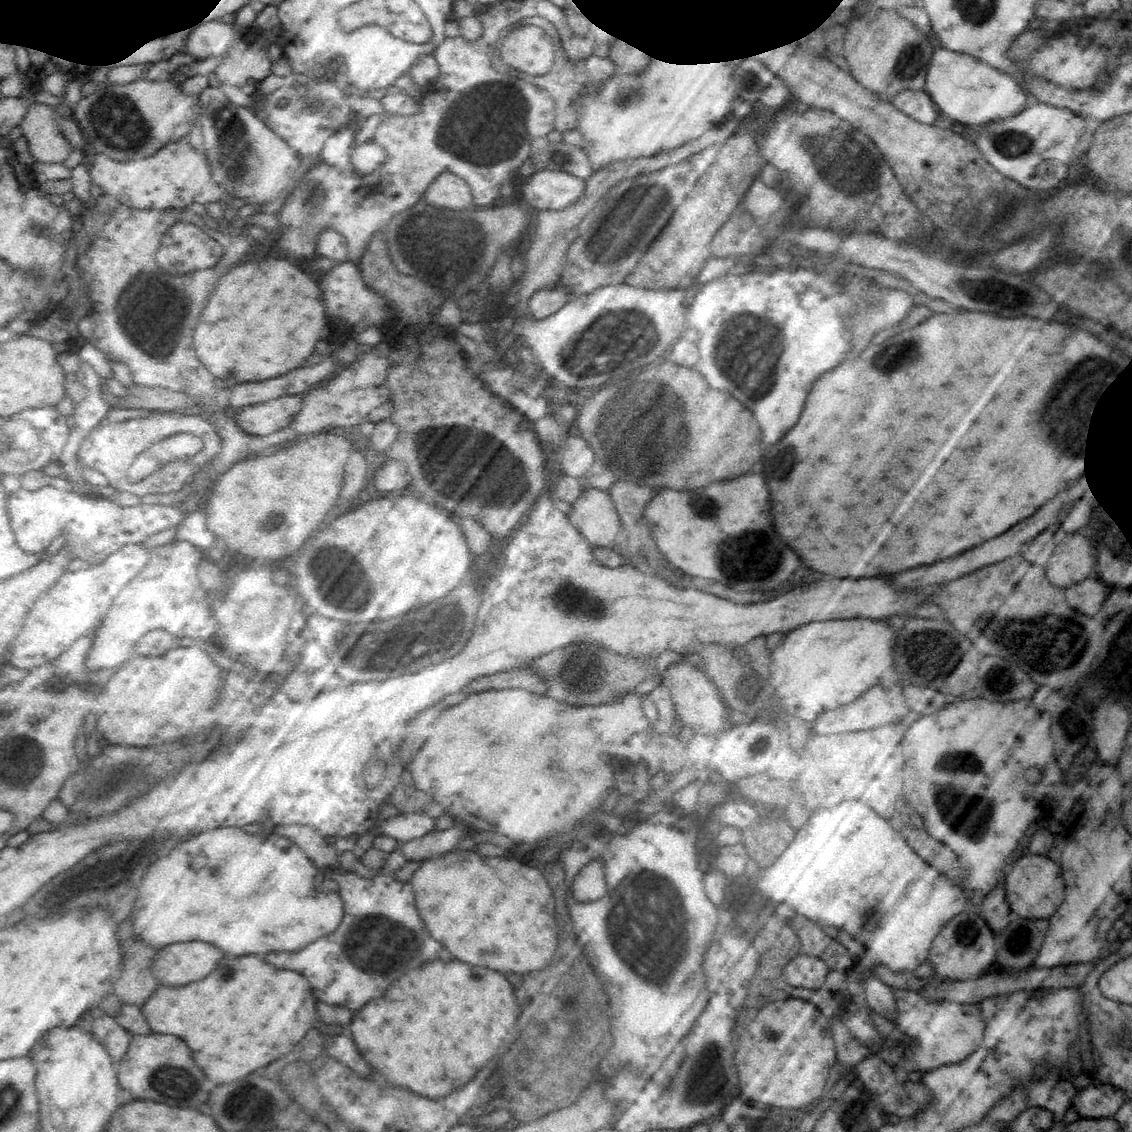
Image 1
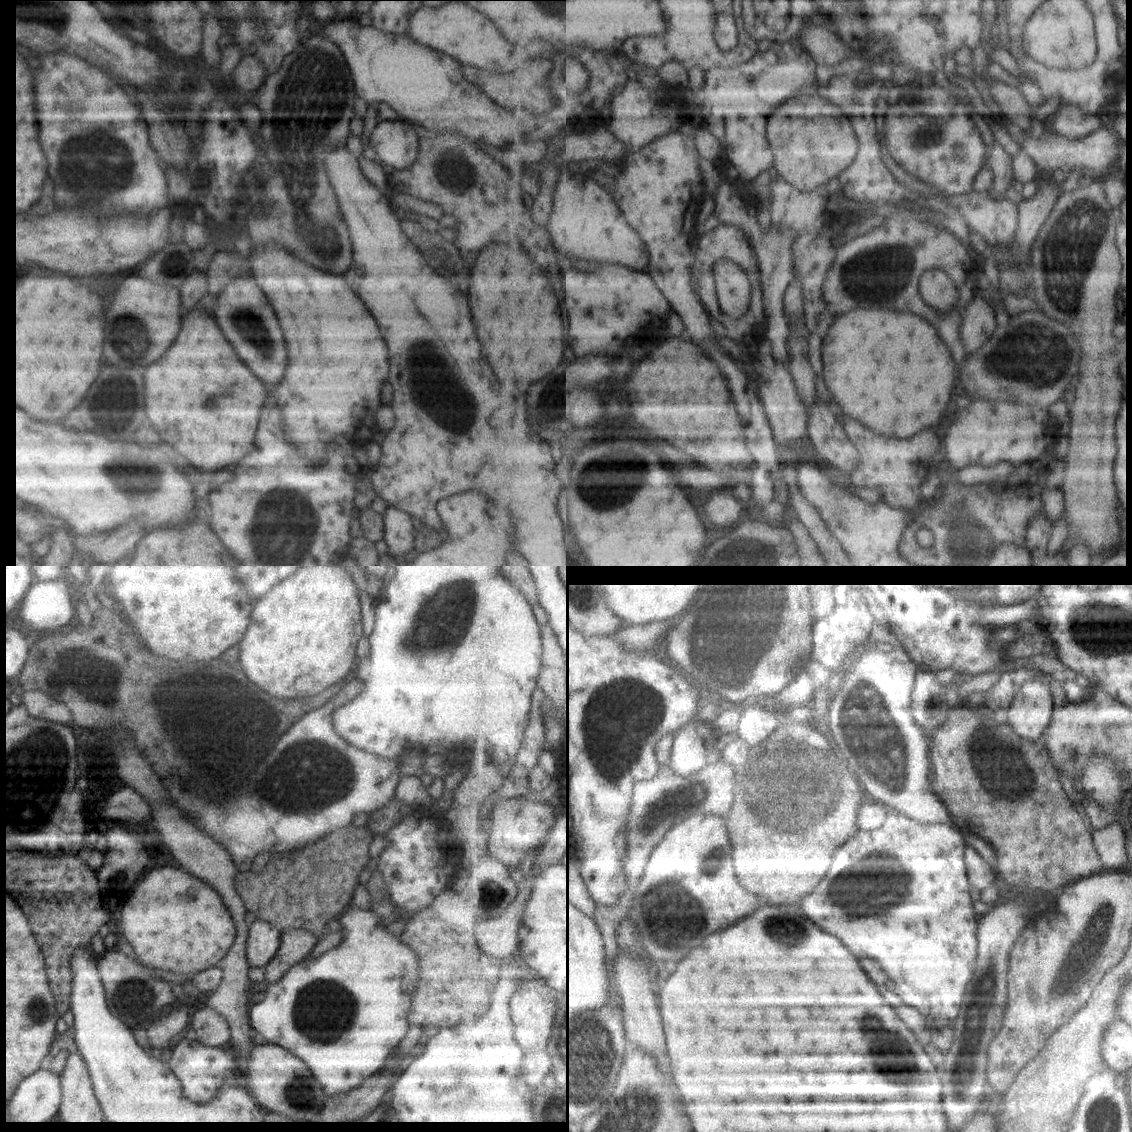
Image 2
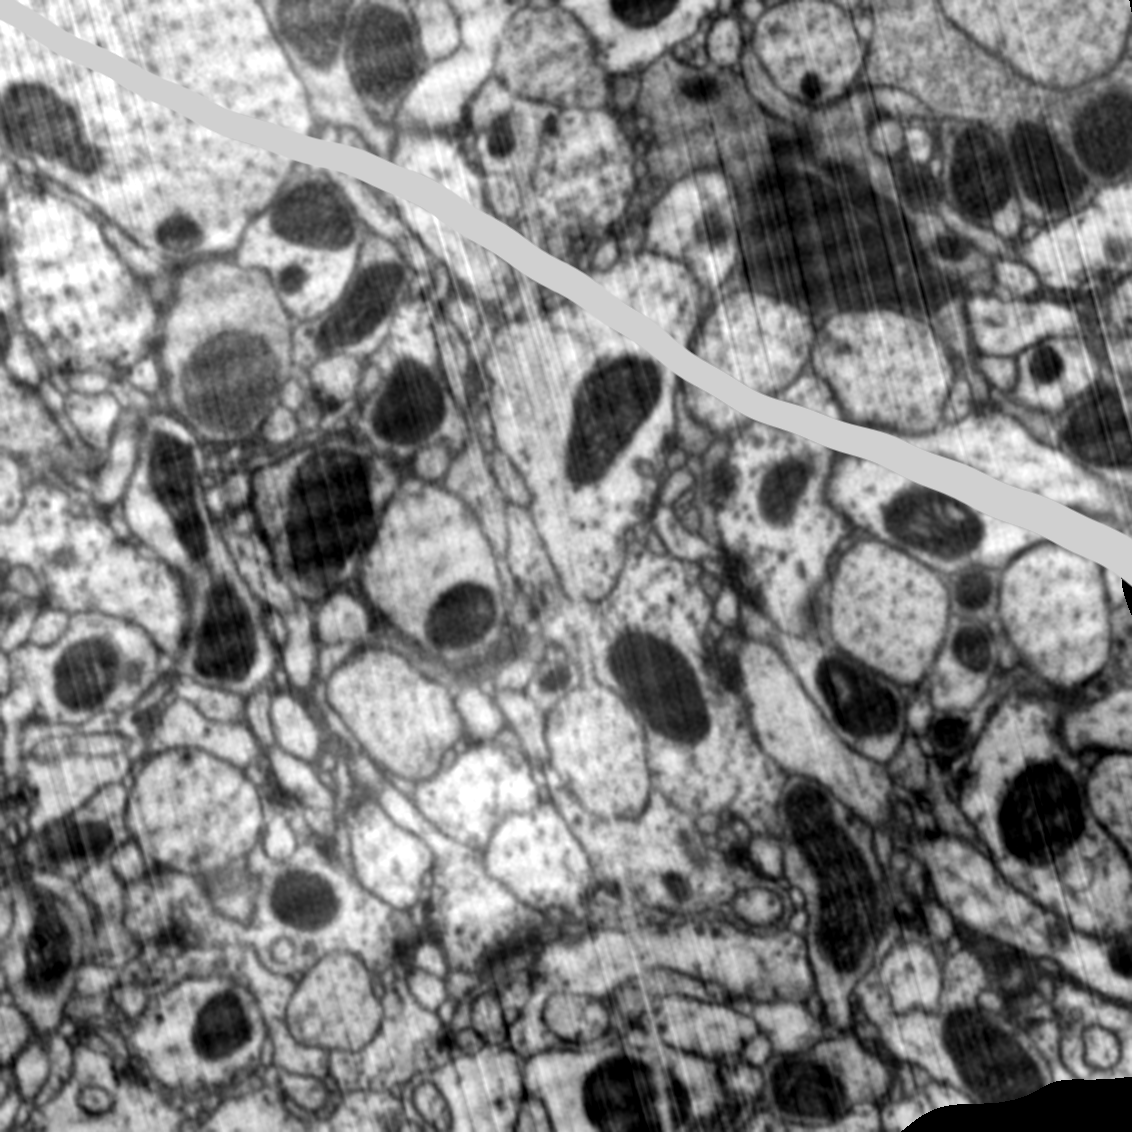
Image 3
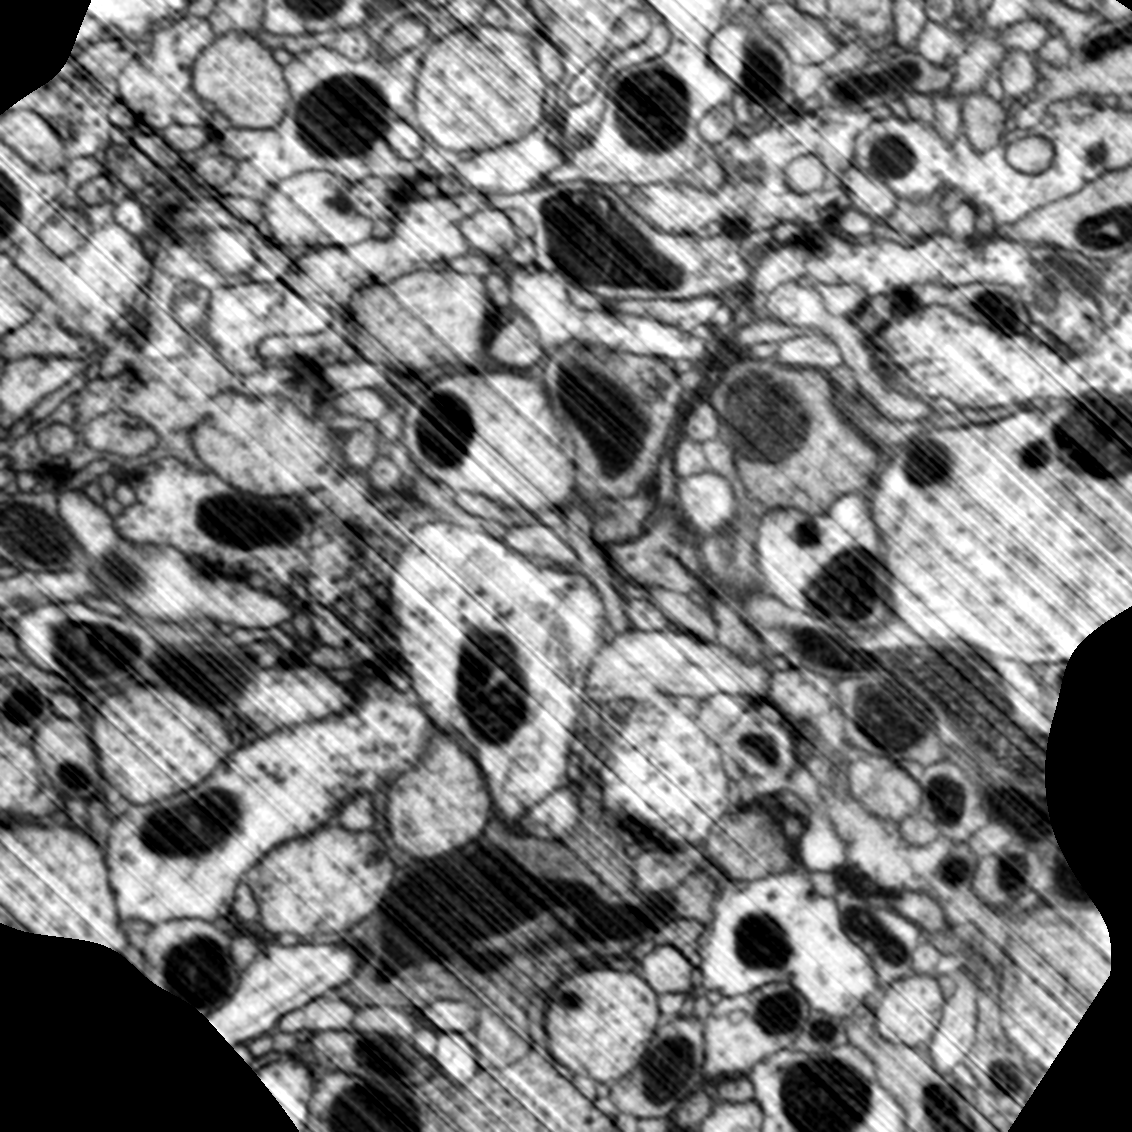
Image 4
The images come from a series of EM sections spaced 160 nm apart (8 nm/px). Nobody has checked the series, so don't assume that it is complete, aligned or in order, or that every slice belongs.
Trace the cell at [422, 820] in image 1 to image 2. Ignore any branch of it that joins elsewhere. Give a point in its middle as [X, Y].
[398, 529]

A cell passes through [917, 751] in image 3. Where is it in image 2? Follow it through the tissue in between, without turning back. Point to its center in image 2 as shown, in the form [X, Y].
[226, 267]

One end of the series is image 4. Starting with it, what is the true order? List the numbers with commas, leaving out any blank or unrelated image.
4, 3, 2, 1

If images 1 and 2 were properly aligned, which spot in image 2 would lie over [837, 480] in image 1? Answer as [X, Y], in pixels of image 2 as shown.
[756, 979]

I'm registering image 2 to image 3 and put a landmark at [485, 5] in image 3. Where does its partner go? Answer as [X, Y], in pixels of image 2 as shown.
[475, 1045]

